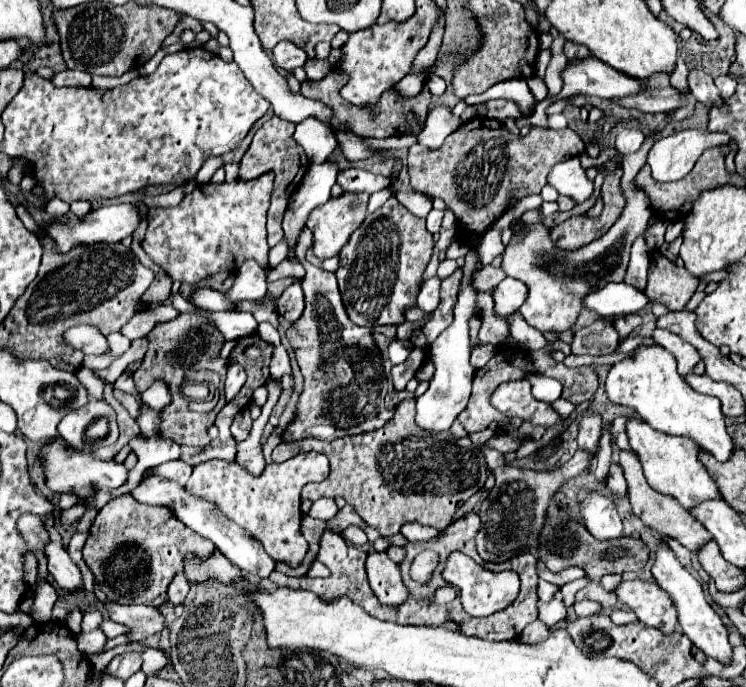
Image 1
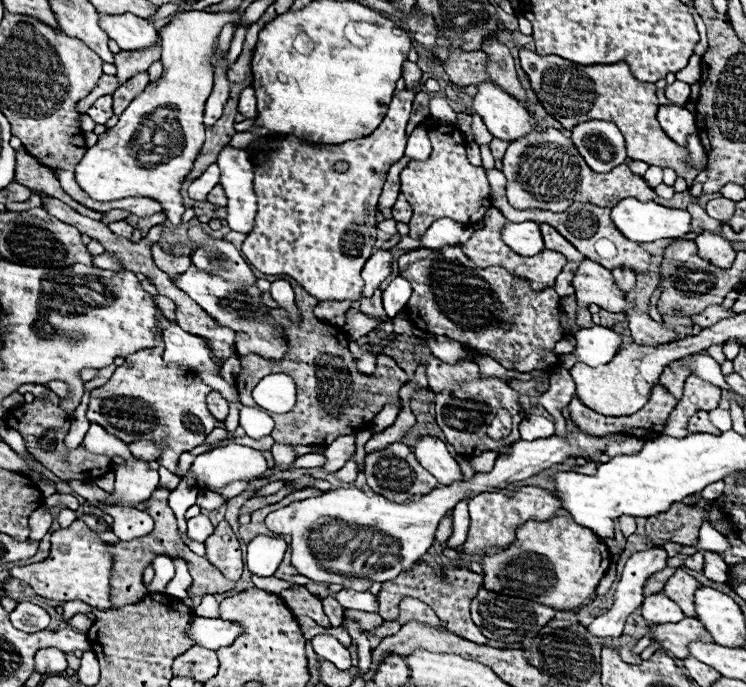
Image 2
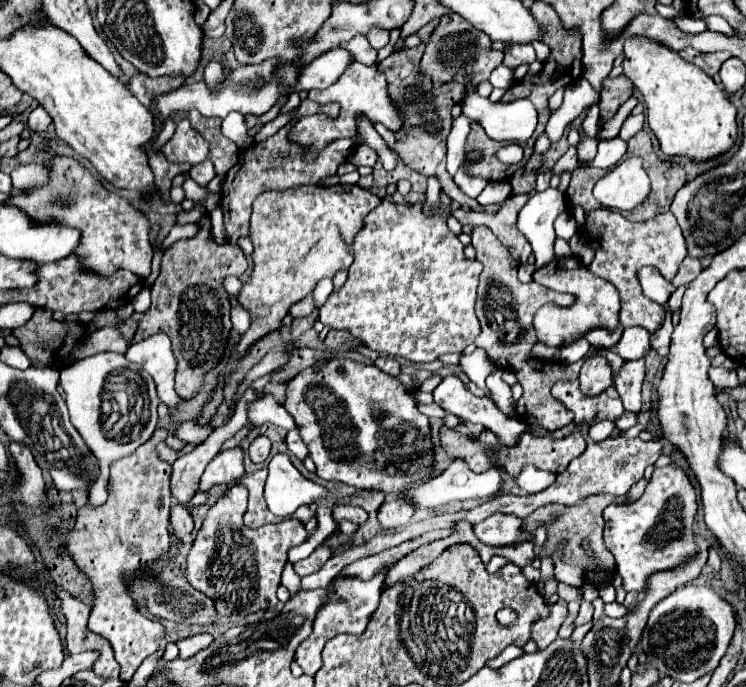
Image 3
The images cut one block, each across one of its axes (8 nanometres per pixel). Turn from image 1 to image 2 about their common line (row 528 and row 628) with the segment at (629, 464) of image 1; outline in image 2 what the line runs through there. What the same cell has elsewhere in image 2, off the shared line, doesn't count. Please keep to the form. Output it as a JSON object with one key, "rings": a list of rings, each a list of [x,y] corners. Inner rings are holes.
{"rings":[[[684,618],[678,624],[658,624],[650,632],[654,634],[654,642],[658,642],[662,650],[670,652],[678,660],[690,656],[688,644],[714,642],[712,634],[696,618]]]}

